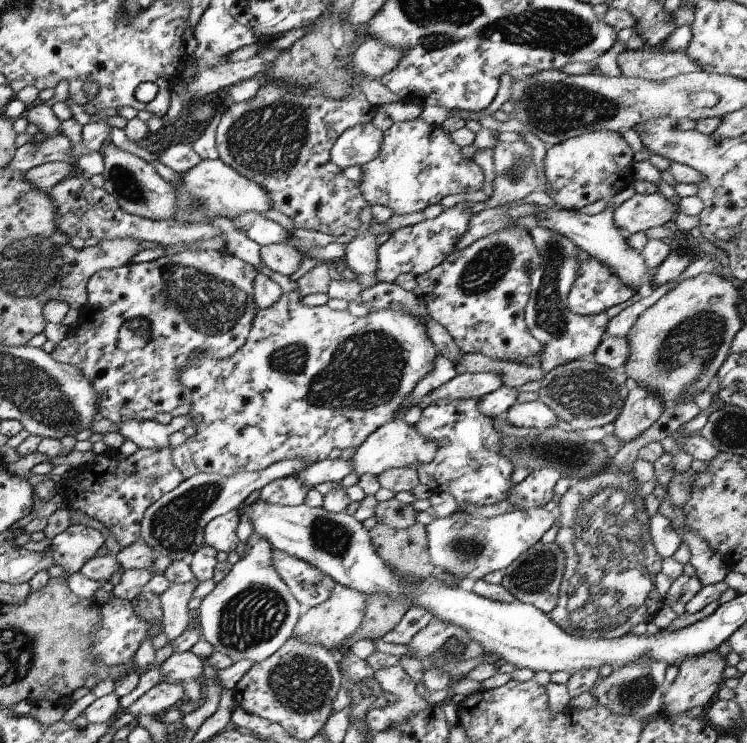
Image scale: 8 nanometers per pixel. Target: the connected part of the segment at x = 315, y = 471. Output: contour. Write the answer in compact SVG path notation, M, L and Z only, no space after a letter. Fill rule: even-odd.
M335 454L322 461L315 461L307 465L307 468L296 473L294 477L301 479L308 488L313 488L315 484L320 482L336 482L339 484L343 477L351 473L353 473L352 458L343 460Z

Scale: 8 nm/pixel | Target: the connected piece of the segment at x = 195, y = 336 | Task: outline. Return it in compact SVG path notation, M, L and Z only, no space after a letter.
M190 250L186 253L175 253L164 255L155 260L144 263L125 263L123 266L112 269L101 269L99 272L92 274L86 284L86 301L78 309L79 316L76 319L76 325L69 329L65 337L58 343L55 343L49 356L54 361L67 363L81 371L81 374L90 382L93 392L96 395L94 406L97 409L99 417L107 418L111 422L118 424L119 421L137 419L153 419L155 412L169 412L174 416L183 416L191 408L190 392L177 382L176 372L182 371L182 366L188 363L189 359L205 355L214 359L222 359L230 354L245 342L255 313L257 312L254 303L254 294L252 282L256 277L257 271L246 262L235 258L222 250Z

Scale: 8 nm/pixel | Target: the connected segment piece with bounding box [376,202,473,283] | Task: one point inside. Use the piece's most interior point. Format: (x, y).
(416, 249)

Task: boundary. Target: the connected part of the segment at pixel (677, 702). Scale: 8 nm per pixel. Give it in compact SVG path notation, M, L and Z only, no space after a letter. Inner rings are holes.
M716 649L685 658L678 665L676 677L670 682L669 689L661 696L663 708L672 715L687 712L693 706L706 708L722 685L721 672L725 667L725 658L719 655Z

